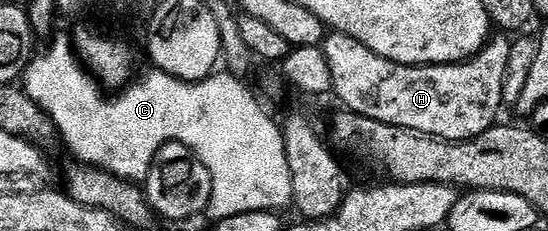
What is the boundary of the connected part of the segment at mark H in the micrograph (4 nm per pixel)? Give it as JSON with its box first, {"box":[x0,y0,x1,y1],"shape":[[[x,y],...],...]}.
{"box":[320,31,512,140],"shape":[[[331,31],[320,47],[332,72],[333,95],[338,95],[341,107],[355,112],[365,120],[391,124],[397,128],[420,130],[442,140],[471,140],[495,127],[498,111],[504,108],[504,70],[508,70],[508,54],[512,40],[506,34],[494,34],[486,45],[468,60],[458,64],[397,64],[356,42],[343,32]]]}

